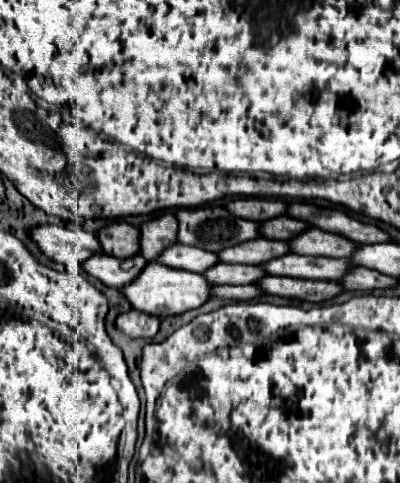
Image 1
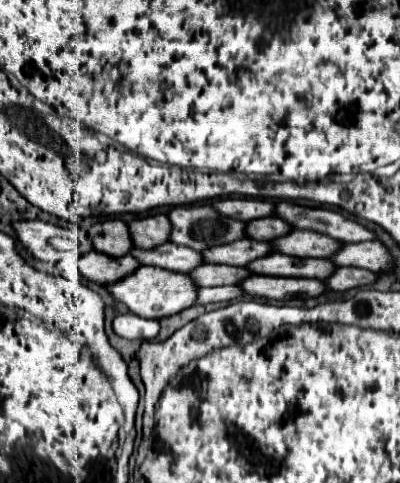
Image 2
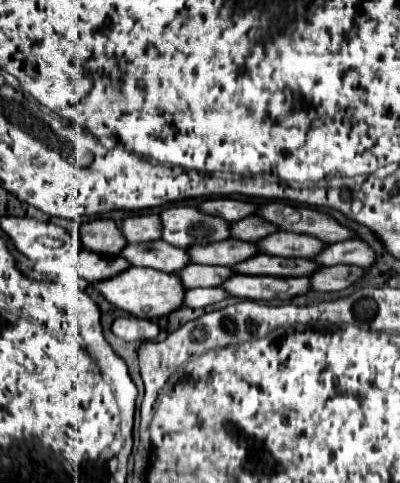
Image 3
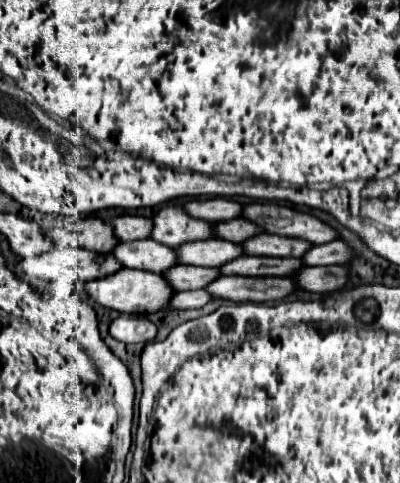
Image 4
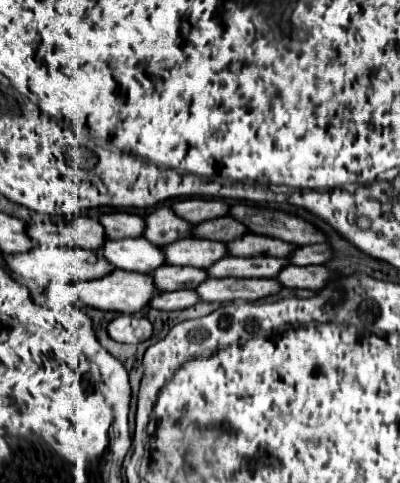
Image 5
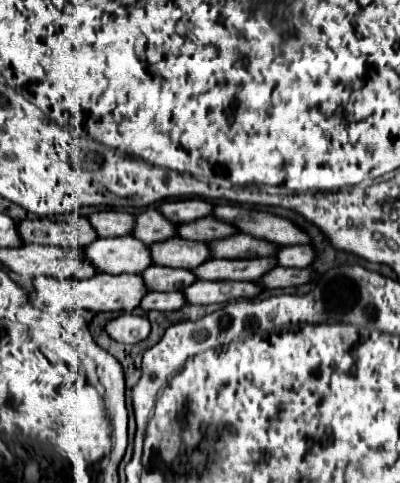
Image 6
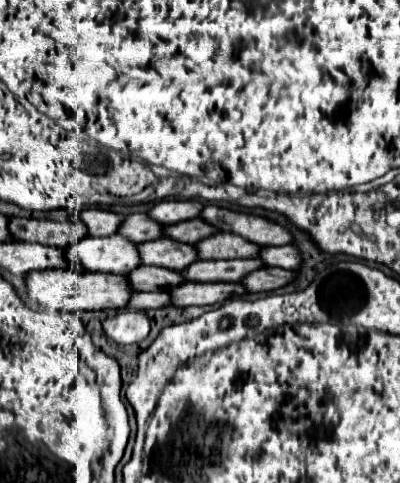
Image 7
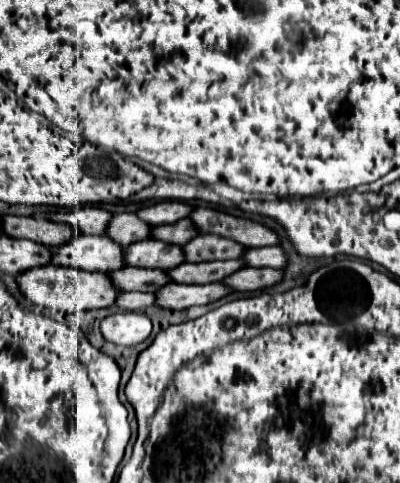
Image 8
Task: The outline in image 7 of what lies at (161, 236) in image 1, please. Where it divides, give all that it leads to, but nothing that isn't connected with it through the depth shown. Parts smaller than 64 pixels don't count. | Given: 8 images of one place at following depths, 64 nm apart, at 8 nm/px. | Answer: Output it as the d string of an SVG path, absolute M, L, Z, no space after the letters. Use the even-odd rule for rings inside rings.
M84 210L80 212L80 218L86 222L90 236L112 236L118 232L118 228L124 224L124 214L114 214L108 210Z

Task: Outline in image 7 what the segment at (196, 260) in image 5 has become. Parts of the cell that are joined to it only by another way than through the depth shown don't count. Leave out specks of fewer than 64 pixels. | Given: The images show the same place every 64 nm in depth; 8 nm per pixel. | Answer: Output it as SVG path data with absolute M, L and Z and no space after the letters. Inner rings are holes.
M160 238L154 242L138 244L142 264L162 266L170 270L188 268L192 262L198 260L198 250L192 244L182 244L172 238Z

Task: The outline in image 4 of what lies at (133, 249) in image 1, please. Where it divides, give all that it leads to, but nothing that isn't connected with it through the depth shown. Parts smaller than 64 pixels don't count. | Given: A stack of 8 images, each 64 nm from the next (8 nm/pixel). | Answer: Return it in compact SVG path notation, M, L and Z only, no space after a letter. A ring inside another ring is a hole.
M86 218L78 220L76 236L82 248L98 252L98 254L110 254L114 252L116 244L120 242L114 236L114 228L110 222L104 222L100 218Z

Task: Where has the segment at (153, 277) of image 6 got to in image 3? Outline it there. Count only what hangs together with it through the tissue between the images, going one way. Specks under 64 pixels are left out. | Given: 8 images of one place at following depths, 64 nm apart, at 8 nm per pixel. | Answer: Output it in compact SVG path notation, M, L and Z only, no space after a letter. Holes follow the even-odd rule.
M190 264L188 268L182 268L182 272L178 272L178 276L182 278L182 284L186 288L222 286L232 274L234 274L232 268L224 268L224 266L202 266L202 264Z

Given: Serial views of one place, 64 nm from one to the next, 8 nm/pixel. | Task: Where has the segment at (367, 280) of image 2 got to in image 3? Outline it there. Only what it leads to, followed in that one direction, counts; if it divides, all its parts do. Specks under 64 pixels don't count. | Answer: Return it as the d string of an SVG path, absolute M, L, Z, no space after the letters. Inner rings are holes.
M324 266L310 276L312 288L320 292L338 292L364 276L364 270L358 266Z

